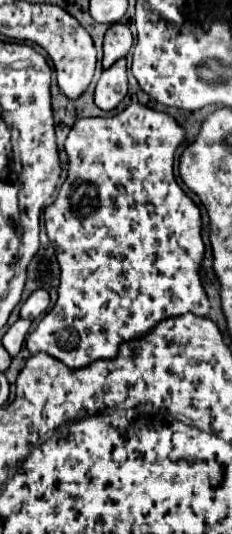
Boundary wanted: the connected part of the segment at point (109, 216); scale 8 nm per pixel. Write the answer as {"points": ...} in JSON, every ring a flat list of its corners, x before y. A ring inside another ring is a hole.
{"points":[[141,104,127,106,121,114,113,118,81,118,71,128,67,140,65,140,65,152,69,156,69,176,65,184,59,190,57,200,45,210,45,228,49,240,53,240,55,254,61,266,61,286,59,286,59,298,49,314,43,316,43,320,37,324,37,328,27,338,27,348,31,354,45,352,53,358,61,360,69,368,83,368,91,364,93,360,101,358,113,358,119,350,121,342,127,342,131,338,145,336,151,328,157,326,163,318,173,318,185,312,193,312,197,316,207,316,209,312,209,300,199,280,199,266,205,254,205,246,201,240,201,212,195,206,195,202,181,190,181,186,175,182,173,176,173,160,177,146,185,140,185,130,165,112,155,112]]}

